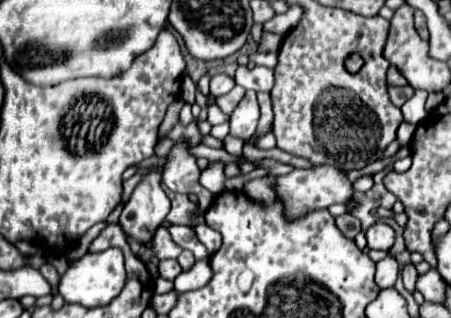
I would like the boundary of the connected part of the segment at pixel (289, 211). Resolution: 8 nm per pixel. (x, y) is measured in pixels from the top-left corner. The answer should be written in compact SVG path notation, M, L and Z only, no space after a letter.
M312 167L312 169L294 169L288 175L280 175L274 179L276 199L280 199L284 207L284 215L288 219L300 219L318 209L328 209L334 203L346 203L352 197L352 183L344 177L342 171L334 167Z

